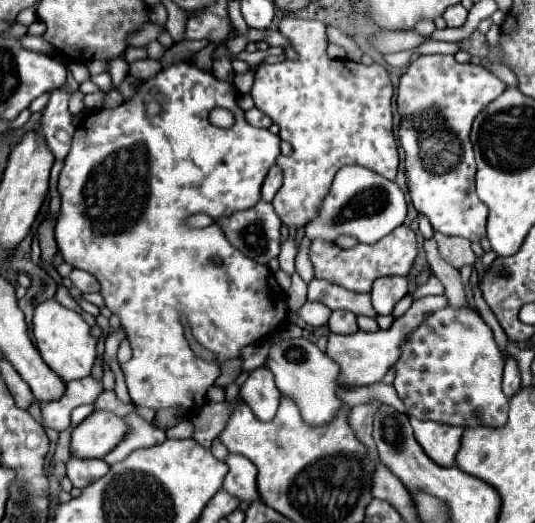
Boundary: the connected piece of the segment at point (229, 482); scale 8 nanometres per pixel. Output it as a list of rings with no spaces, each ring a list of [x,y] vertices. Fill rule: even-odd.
[[[227,454],[225,464],[229,466],[229,474],[225,476],[223,488],[241,500],[249,500],[249,502],[257,500],[259,494],[255,484],[255,476],[257,476],[255,466],[249,460],[245,460],[245,456],[237,456],[237,454]]]

